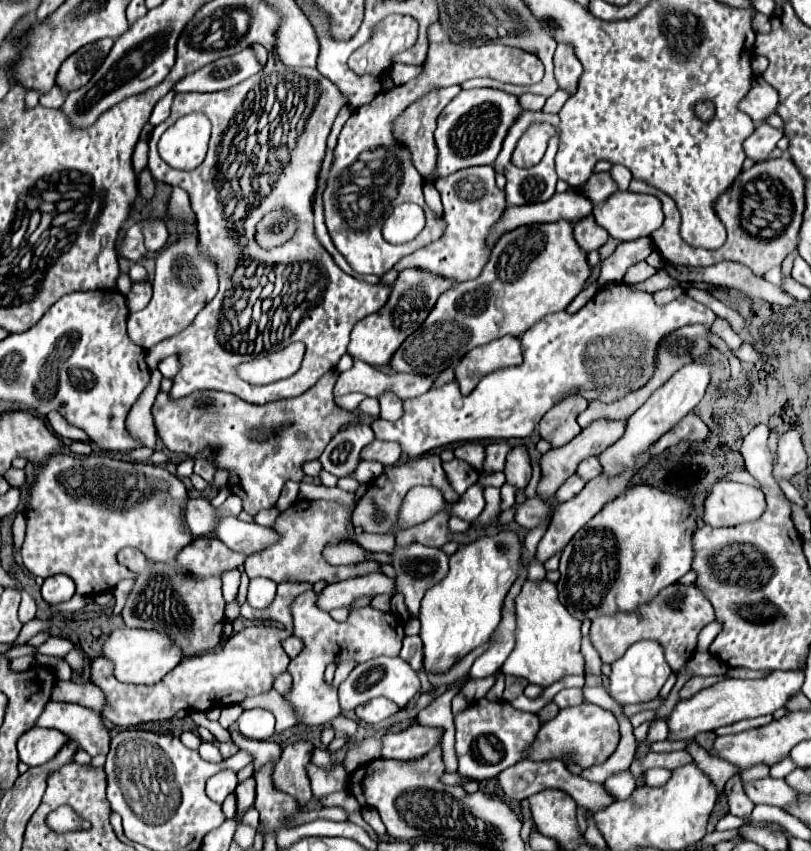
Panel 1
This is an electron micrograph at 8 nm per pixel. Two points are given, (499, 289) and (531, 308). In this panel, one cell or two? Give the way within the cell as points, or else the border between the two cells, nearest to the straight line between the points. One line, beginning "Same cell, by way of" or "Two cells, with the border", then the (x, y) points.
Same cell, by way of (513, 305)

